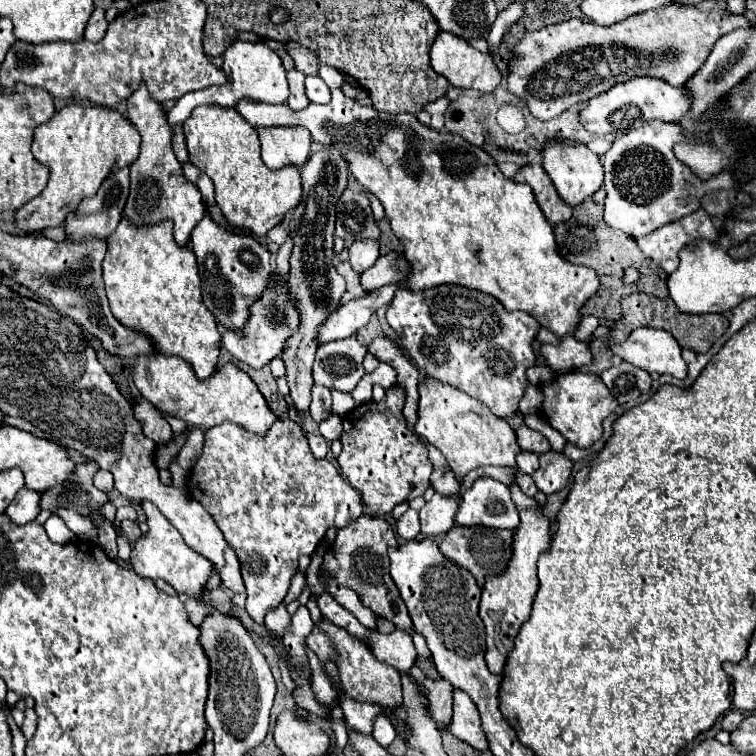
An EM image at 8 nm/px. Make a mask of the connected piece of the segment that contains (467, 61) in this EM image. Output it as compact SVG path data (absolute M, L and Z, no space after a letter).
M439 32L437 40L431 46L431 66L437 74L445 76L455 88L475 88L481 94L491 94L501 82L501 72L497 70L493 58L469 46L463 38L451 36L449 32Z

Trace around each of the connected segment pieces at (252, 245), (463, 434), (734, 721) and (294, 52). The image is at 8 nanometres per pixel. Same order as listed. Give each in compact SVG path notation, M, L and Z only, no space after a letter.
M209 216L195 226L191 244L195 244L205 306L223 328L241 330L249 320L251 304L261 298L271 280L271 252L247 234L239 236L219 228Z
M425 378L421 384L419 384L419 410L417 410L417 424L415 424L415 432L419 436L423 436L431 446L435 446L447 460L449 468L453 470L455 478L459 482L463 482L461 478L479 468L479 466L487 466L487 464L493 464L493 466L515 466L515 456L521 452L521 448L517 446L517 438L515 438L515 430L499 416L491 414L483 402L467 396L465 392L453 388L453 386L447 386L447 384L441 384L441 382L435 382L433 378Z
M729 710L729 712L723 716L721 726L723 726L723 730L733 732L733 730L739 726L739 722L741 722L741 720L743 720L743 714L741 714L739 710Z
M285 42L285 48L287 48L287 54L293 58L295 62L295 68L307 76L315 76L317 70L319 70L319 58L309 52L307 48L303 48L301 44L295 44L295 42Z

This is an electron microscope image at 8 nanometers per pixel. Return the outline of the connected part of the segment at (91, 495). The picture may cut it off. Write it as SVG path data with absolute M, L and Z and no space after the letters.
M95 462L75 466L75 472L71 474L73 478L67 480L67 484L41 492L41 510L55 514L57 508L67 508L87 516L91 508L103 506L107 502L107 496L93 486L93 474L97 470L99 466Z

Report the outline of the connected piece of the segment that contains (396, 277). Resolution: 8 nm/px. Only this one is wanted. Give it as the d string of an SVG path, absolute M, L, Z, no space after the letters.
M389 252L387 256L381 256L371 268L367 268L367 272L361 274L361 286L367 292L371 292L385 284L401 282L405 278L407 270L409 270L409 264L407 264L407 260L403 260L403 254Z

